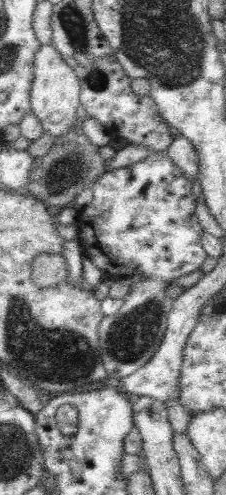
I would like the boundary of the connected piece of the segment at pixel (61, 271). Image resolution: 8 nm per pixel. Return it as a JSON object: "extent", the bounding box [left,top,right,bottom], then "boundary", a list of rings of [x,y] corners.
{"extent":[31,253,69,288],"boundary":[[[41,253],[32,262],[31,280],[40,288],[55,288],[68,280],[69,269],[63,255]]]}

